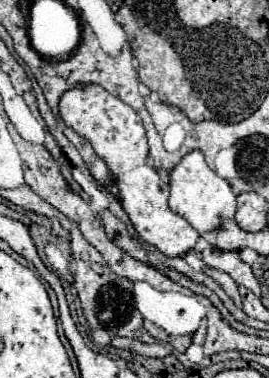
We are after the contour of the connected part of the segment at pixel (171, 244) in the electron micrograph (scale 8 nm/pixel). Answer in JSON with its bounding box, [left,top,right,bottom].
[60,85,198,257]

